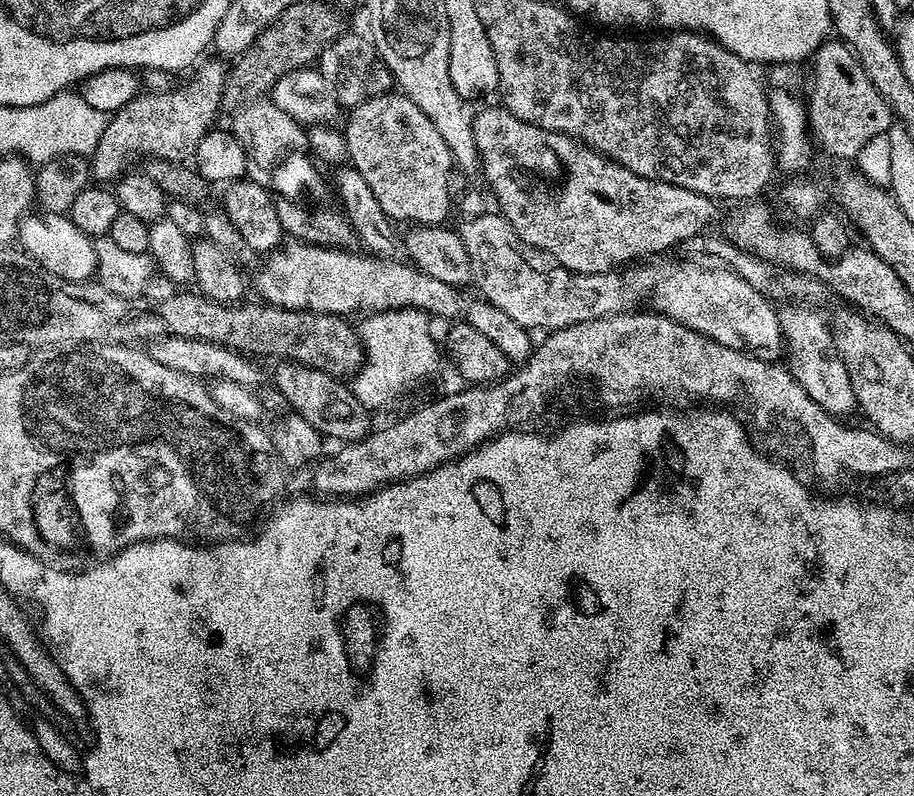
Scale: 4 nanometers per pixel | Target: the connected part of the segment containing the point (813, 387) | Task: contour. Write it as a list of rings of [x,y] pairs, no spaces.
[[[788,302],[783,309],[779,309],[780,330],[783,339],[788,344],[788,360],[786,367],[797,382],[826,410],[831,416],[848,418],[853,411],[857,411],[858,405],[854,386],[850,386],[850,374],[846,374],[846,366],[834,346],[832,330],[827,319],[824,320],[814,311],[807,308],[804,302]]]

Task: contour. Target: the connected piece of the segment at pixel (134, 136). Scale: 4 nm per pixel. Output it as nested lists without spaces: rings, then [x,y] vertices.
[[[205,62],[191,73],[192,78],[183,88],[139,93],[109,117],[106,130],[102,132],[98,146],[89,159],[89,171],[95,181],[117,179],[127,167],[126,162],[137,154],[178,162],[187,161],[195,155],[198,142],[211,131],[218,110],[221,111],[221,96],[227,80],[226,64]]]

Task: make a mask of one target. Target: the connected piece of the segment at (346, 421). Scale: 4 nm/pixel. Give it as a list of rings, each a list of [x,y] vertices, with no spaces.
[[[279,361],[277,365],[272,380],[284,394],[287,405],[302,414],[302,418],[318,429],[323,437],[338,438],[339,443],[345,444],[359,442],[373,431],[371,411],[358,402],[351,387],[343,379],[292,361]]]

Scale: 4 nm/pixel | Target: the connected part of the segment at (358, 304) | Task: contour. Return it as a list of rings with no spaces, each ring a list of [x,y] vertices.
[[[284,242],[280,247],[272,249],[259,261],[260,269],[256,272],[256,288],[260,291],[259,299],[261,301],[273,304],[279,308],[289,308],[290,310],[302,310],[303,312],[329,312],[335,316],[344,316],[348,312],[356,312],[359,308],[368,308],[364,310],[371,310],[372,312],[385,312],[387,308],[417,308],[419,312],[428,313],[429,317],[436,318],[436,316],[456,316],[461,315],[462,300],[460,304],[461,289],[450,286],[446,282],[438,282],[438,278],[430,278],[430,274],[426,274],[415,264],[405,262],[403,259],[392,260],[396,258],[389,258],[384,254],[369,254],[367,251],[359,250],[360,252],[350,252],[352,250],[345,250],[343,247],[324,247],[322,245],[308,244],[303,242]]]

